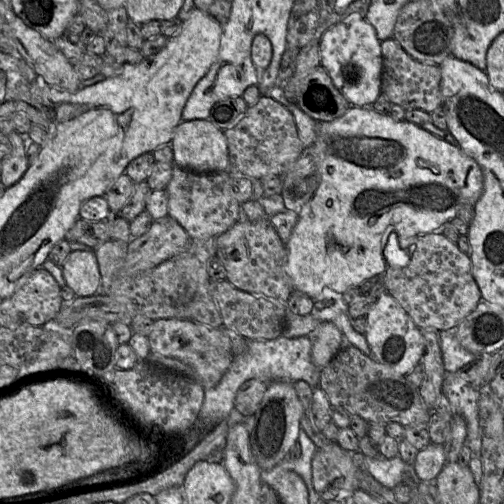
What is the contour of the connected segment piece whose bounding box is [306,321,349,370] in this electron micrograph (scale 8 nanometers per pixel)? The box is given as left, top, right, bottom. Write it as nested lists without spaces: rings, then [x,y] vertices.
[[[331,321],[321,322],[306,336],[312,342],[312,362],[321,370],[342,348],[349,345],[338,327]]]

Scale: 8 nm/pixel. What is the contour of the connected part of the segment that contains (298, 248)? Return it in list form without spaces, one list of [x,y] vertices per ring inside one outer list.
[[[351,106],[346,113],[336,119],[317,122],[317,137],[314,143],[317,148],[320,182],[311,199],[299,213],[292,234],[285,244],[286,274],[292,283],[292,291],[294,288],[312,298],[322,293],[346,293],[348,290],[359,286],[363,281],[385,272],[387,263],[383,252],[391,233],[397,234],[400,247],[406,250],[411,244],[414,244],[416,237],[437,231],[442,224],[455,219],[458,211],[463,206],[475,206],[483,193],[484,175],[477,161],[467,155],[459,145],[452,145],[423,130],[419,124],[413,124],[406,120],[396,120],[389,114],[382,114],[373,109],[356,106]]]

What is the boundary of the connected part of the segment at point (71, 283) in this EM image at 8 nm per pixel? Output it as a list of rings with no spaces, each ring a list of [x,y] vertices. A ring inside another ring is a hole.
[[[71,251],[61,268],[66,285],[76,297],[100,292],[101,276],[94,251]]]

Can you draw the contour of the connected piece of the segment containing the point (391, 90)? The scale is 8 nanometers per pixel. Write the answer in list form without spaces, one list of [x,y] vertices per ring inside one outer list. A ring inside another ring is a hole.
[[[393,38],[381,41],[381,52],[383,60],[381,93],[385,94],[391,103],[406,110],[421,109],[428,113],[442,106],[441,68],[438,64],[416,61]]]

